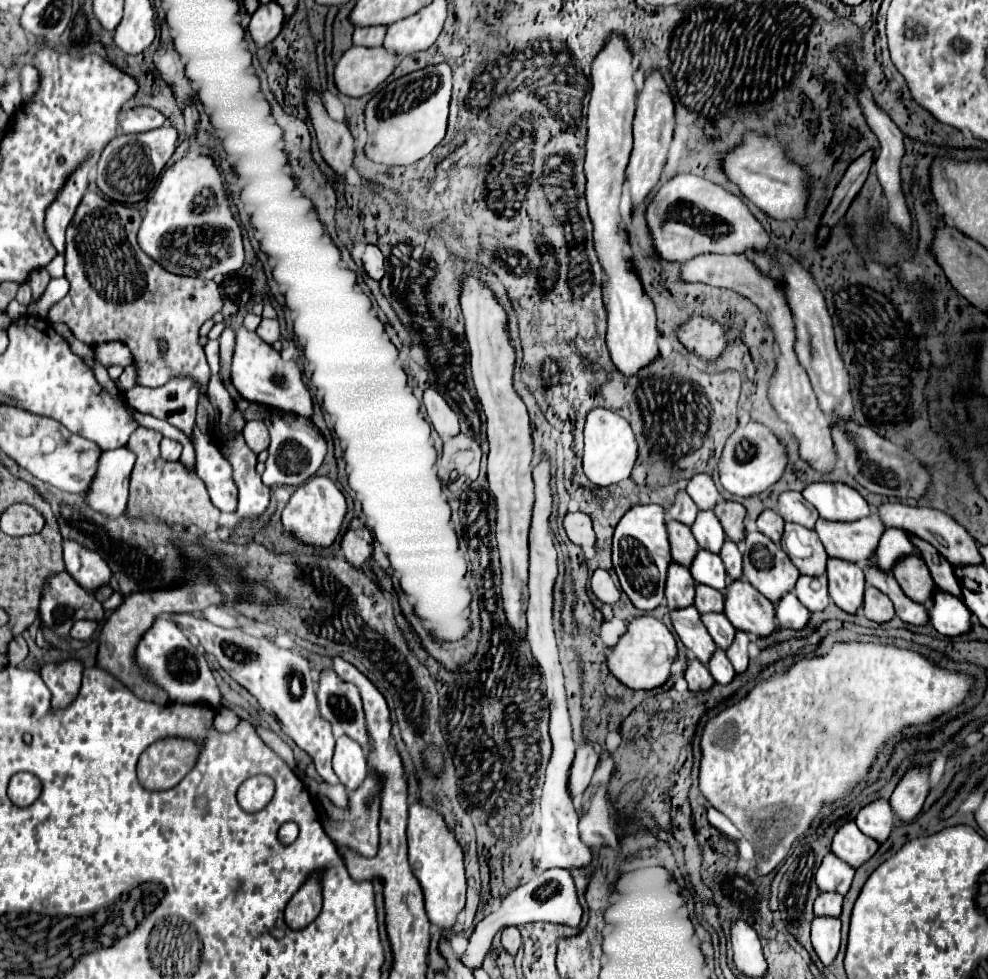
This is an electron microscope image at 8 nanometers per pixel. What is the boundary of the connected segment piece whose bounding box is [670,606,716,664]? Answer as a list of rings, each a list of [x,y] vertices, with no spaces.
[[[694,606],[670,610],[670,620],[684,646],[690,648],[694,656],[706,664],[712,656],[712,650],[716,650],[716,644],[712,642],[708,630],[704,630],[698,610]]]

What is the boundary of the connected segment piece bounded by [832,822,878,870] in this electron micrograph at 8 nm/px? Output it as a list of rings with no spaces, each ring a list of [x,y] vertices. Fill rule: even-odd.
[[[854,822],[844,824],[832,842],[832,852],[840,860],[844,860],[854,870],[860,868],[872,854],[878,850],[878,844],[872,842],[872,838],[860,834],[860,830],[854,826]]]

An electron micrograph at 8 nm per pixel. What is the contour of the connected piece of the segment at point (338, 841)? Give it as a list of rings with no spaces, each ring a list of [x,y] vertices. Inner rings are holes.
[[[368,772],[368,778],[348,796],[348,808],[346,808],[346,820],[335,822],[329,817],[323,817],[322,824],[326,834],[334,840],[336,846],[350,846],[358,854],[370,858],[378,852],[378,818],[380,818],[380,792],[382,792],[382,778]]]

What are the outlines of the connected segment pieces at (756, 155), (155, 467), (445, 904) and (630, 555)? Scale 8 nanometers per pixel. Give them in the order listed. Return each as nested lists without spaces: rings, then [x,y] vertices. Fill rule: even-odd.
[[[748,134],[744,144],[724,156],[726,176],[738,184],[744,196],[748,196],[760,210],[778,220],[798,220],[804,216],[808,192],[804,172],[784,156],[782,144],[760,134]]]
[[[138,426],[132,432],[126,448],[136,456],[136,464],[130,474],[130,498],[128,498],[128,508],[126,508],[128,518],[142,520],[146,516],[152,516],[156,522],[162,522],[168,526],[180,524],[186,530],[198,528],[202,534],[210,534],[218,528],[220,510],[214,508],[214,504],[210,502],[206,486],[198,478],[196,468],[190,470],[178,460],[182,446],[176,440],[162,438],[160,432]],[[168,460],[176,460],[176,462],[168,462]]]
[[[414,802],[410,806],[406,836],[408,836],[408,862],[422,886],[426,916],[432,926],[438,926],[442,932],[446,932],[456,924],[458,914],[464,910],[466,878],[462,848],[454,840],[452,832],[446,828],[442,816],[436,810],[424,806],[422,802]]]
[[[656,504],[632,506],[616,524],[612,536],[612,564],[622,590],[636,608],[648,612],[664,602],[664,582],[670,560],[672,558],[664,522],[664,508]]]

